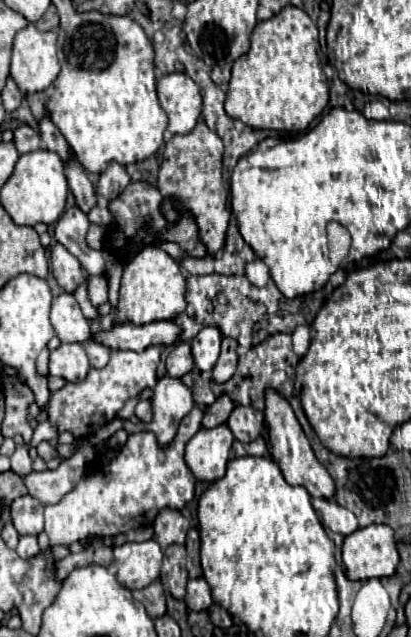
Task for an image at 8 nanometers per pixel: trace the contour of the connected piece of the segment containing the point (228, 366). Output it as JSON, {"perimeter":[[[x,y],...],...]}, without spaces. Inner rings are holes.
{"perimeter":[[[223,337],[221,355],[213,367],[213,381],[215,383],[229,381],[235,369],[237,369],[237,341],[233,341],[231,337]]]}

